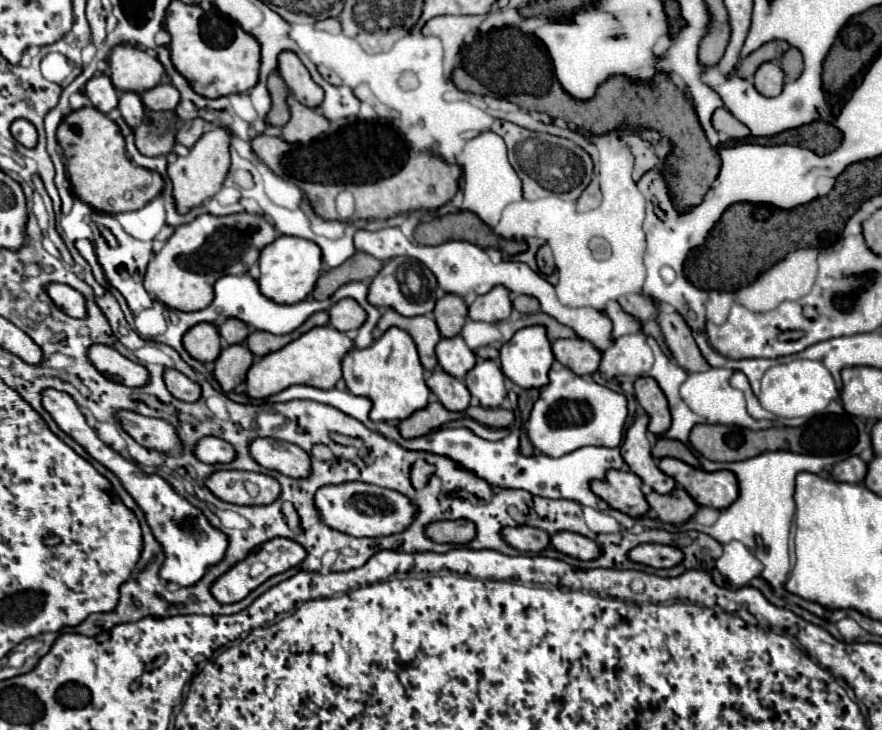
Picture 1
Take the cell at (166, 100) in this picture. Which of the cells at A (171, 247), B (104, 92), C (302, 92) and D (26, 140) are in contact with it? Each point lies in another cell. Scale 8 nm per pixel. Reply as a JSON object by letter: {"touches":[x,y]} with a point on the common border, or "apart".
{"A":"apart","B":"apart","C":"apart","D":"apart"}

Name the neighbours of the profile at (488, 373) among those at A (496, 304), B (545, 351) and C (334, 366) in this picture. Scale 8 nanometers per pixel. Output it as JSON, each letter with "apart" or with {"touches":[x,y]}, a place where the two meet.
{"A":"apart","B":{"touches":[502,371]},"C":"apart"}

